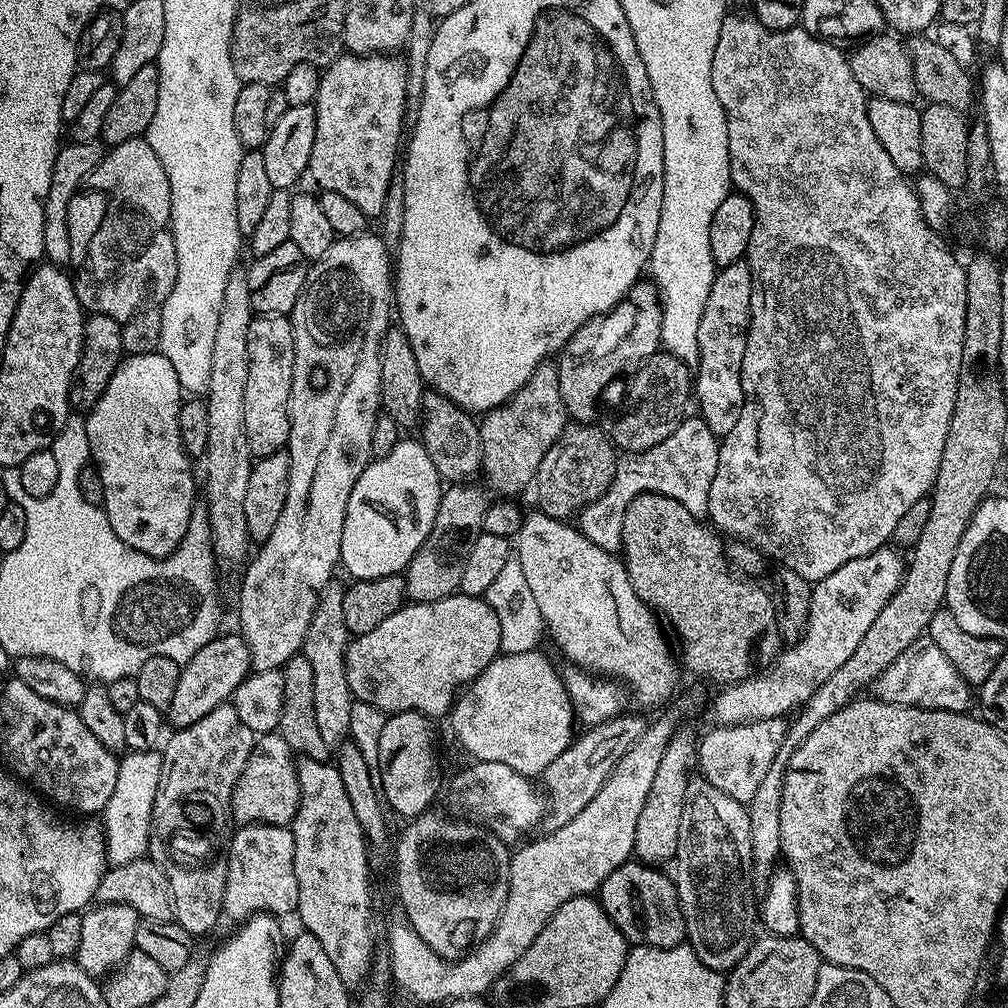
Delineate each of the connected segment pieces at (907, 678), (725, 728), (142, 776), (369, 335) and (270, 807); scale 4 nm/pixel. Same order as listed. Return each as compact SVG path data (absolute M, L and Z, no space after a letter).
M927 638L915 640L906 650L902 650L902 654L898 654L898 658L894 658L894 662L890 662L890 666L886 666L876 676L870 688L871 691L876 691L873 692L875 699L907 708L937 708L943 712L968 712L970 708L968 703L971 700L973 703L974 700L973 689L964 681L962 674L958 674L958 670L954 670L950 658L946 658L946 654L942 654L942 650L938 650L936 643Z
M783 719L775 720L755 720L749 724L725 724L713 727L713 732L708 732L698 744L698 772L704 775L703 783L710 788L717 788L723 792L728 792L730 798L734 798L738 803L747 806L750 798L754 798L758 791L762 778L766 778L766 770L774 762L774 756L782 746L786 724Z
M159 751L128 752L120 760L120 773L118 782L114 782L114 794L110 794L110 802L106 802L102 813L109 865L134 862L147 853L158 778L162 778L162 755Z
M372 235L341 236L333 239L330 250L326 250L326 254L322 254L322 258L309 267L308 277L302 286L302 294L298 294L298 302L294 302L290 313L294 329L294 374L292 375L292 389L288 403L290 438L286 449L290 458L290 486L286 494L286 506L282 506L282 518L278 518L278 526L274 526L270 538L266 538L266 542L255 549L256 557L254 557L254 552L251 559L247 561L248 569L245 570L244 581L240 584L240 628L238 628L238 632L244 637L246 646L250 650L252 667L258 672L283 669L284 663L303 649L306 630L310 626L310 618L314 618L314 610L320 601L320 593L324 591L325 586L333 583L332 571L340 564L342 526L346 518L346 502L350 502L350 490L354 490L354 482L358 482L358 474L362 474L362 470L366 470L369 460L374 456L372 435L376 417L382 412L380 406L380 342L390 327L388 315L391 317L394 312L394 264L390 259L390 249L385 246L383 239L379 235Z
M279 731L257 735L250 758L232 791L230 816L237 825L282 824L291 825L300 805L300 787L296 773L296 760L290 746Z

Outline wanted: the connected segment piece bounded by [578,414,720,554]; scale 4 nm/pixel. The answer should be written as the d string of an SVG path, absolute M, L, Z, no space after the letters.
M689 415L678 426L678 430L674 430L674 434L666 438L666 442L645 452L633 452L619 457L616 476L608 489L597 500L580 509L580 533L594 546L613 554L619 553L624 511L628 503L643 492L657 492L669 496L682 502L682 506L686 506L686 510L690 510L690 514L697 518L707 517L710 482L714 482L719 453L720 440L712 433L710 426L706 426L706 422L700 419L699 415Z

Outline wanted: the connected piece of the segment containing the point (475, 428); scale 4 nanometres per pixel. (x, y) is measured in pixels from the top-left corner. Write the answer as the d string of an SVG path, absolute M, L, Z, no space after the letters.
M429 391L422 405L422 443L426 454L430 454L430 462L434 462L434 470L438 470L441 481L468 482L472 475L481 471L482 442L480 426L475 415L464 412L454 402L444 396Z

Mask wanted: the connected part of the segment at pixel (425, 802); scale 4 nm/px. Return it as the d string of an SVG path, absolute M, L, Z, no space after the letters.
M393 712L382 726L376 764L378 788L383 803L403 818L429 811L440 788L440 764L436 761L436 732L432 724L433 721L421 712Z

